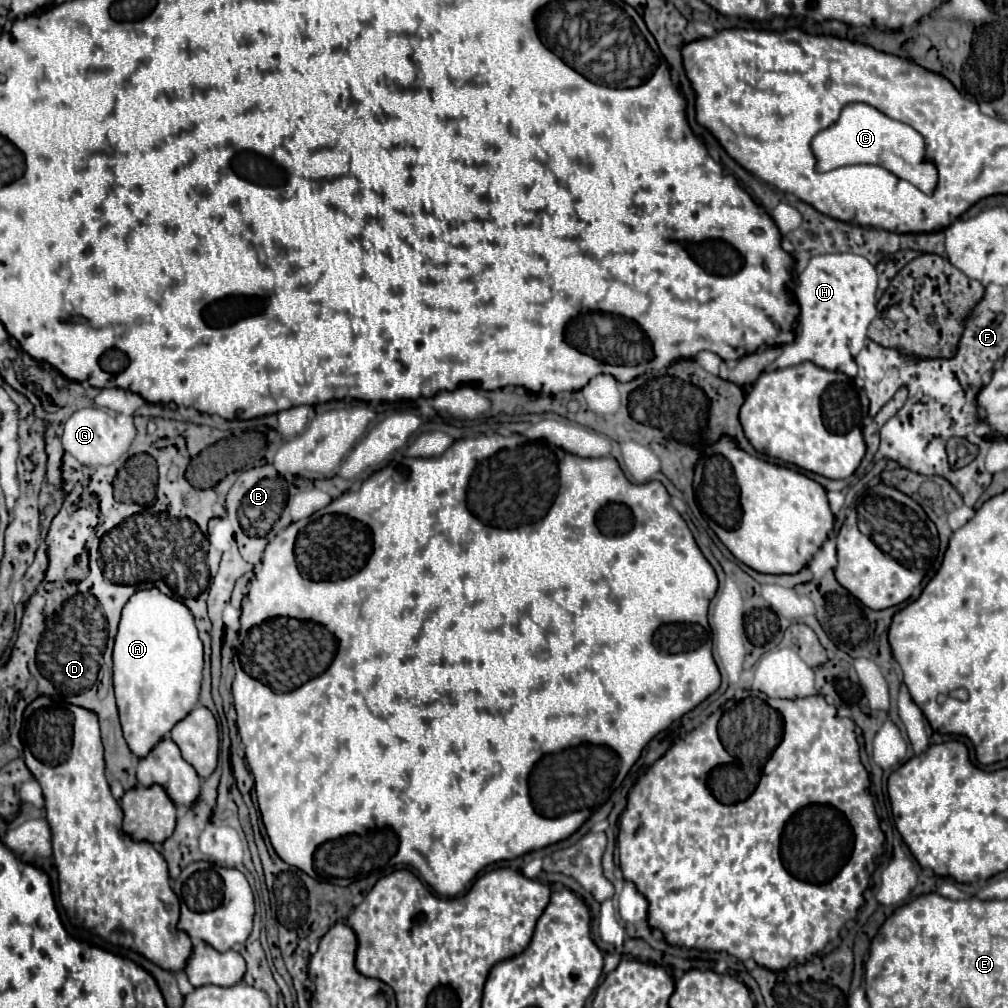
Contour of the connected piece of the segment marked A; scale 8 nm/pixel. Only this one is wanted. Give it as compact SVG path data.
M158 588L138 590L122 608L118 634L114 640L114 690L120 710L124 738L136 756L146 756L172 726L182 720L196 704L202 680L202 640L194 624L192 612L178 598L160 592Z

